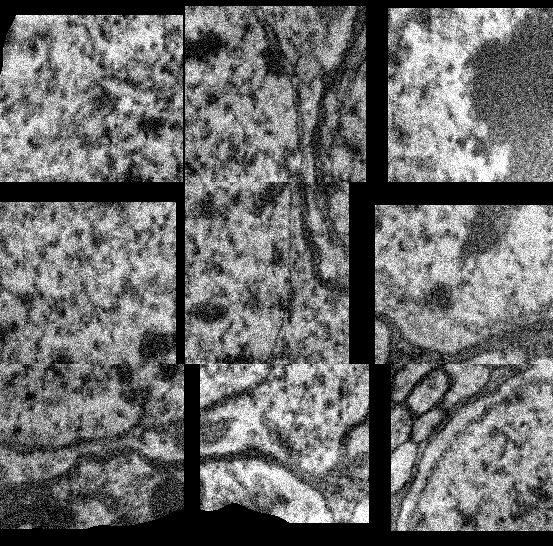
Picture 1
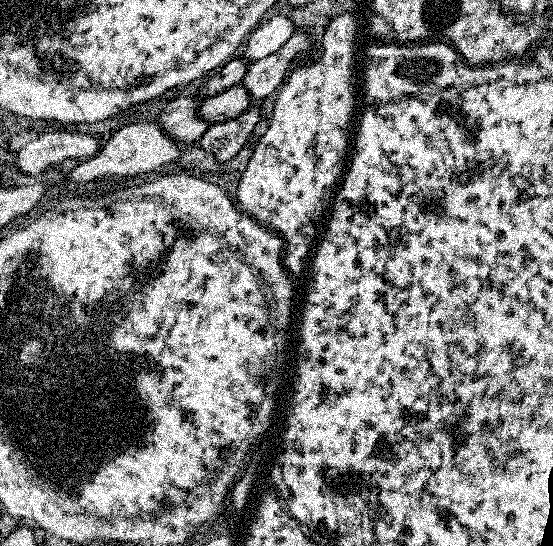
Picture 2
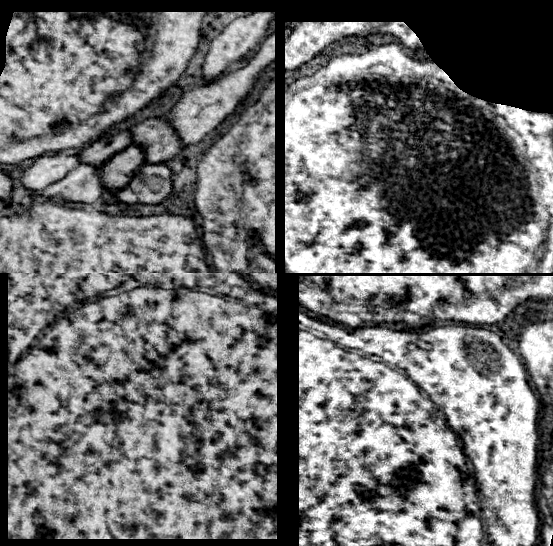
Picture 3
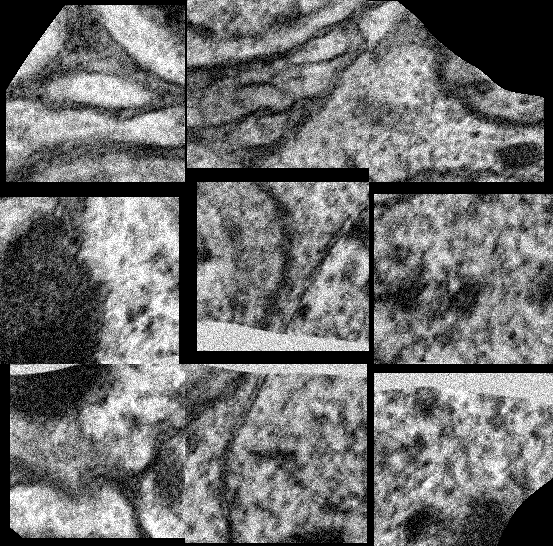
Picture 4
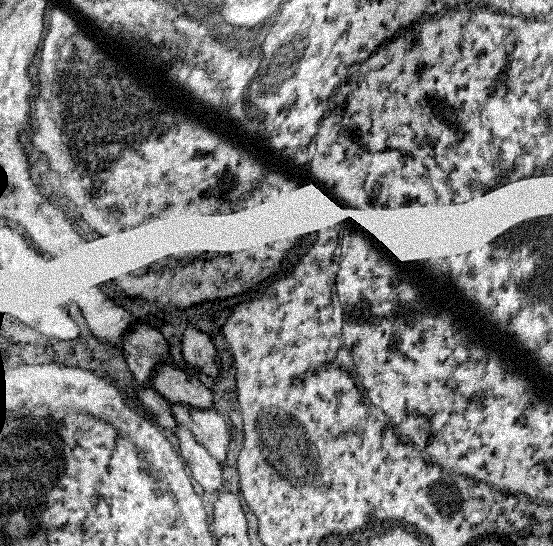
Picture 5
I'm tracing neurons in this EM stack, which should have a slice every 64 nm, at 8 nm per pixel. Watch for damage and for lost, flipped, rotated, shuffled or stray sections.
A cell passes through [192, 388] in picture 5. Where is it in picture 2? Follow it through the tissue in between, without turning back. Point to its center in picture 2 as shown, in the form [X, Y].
[226, 106]

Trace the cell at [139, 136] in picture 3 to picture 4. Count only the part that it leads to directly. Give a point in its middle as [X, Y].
[218, 101]

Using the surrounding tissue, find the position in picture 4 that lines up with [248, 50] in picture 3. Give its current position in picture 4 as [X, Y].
[109, 105]

